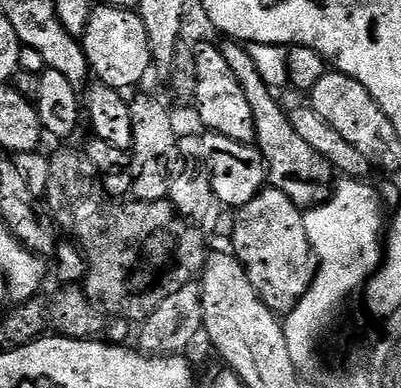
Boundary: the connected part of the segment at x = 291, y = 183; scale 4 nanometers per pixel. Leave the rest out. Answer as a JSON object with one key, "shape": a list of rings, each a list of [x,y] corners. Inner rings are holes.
{"shape":[[[225,41],[220,44],[220,48],[231,73],[235,73],[235,81],[239,81],[247,103],[251,105],[255,146],[265,158],[268,186],[279,189],[279,193],[287,193],[287,197],[291,197],[291,201],[295,201],[295,205],[302,209],[326,203],[335,186],[335,172],[327,157],[315,153],[315,149],[311,149],[311,145],[307,145],[307,141],[295,133],[295,125],[291,125],[286,108],[277,104],[273,96],[276,94],[264,83],[247,46],[237,41]]]}

